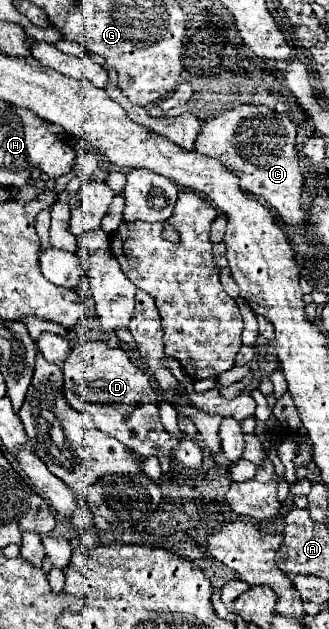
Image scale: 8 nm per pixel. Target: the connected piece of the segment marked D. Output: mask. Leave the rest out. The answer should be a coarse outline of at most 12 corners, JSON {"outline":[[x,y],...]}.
{"outline":[[77,345],[63,395],[141,457],[203,463],[159,431],[159,393],[121,347]]}

